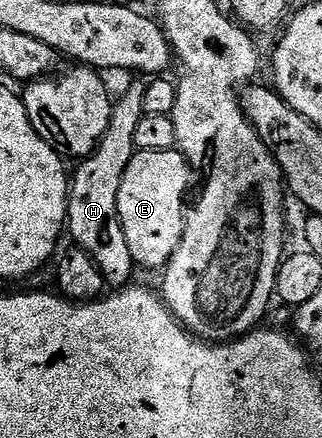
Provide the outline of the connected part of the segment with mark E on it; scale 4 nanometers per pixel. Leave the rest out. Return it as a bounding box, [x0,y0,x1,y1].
[118,149,191,271]

